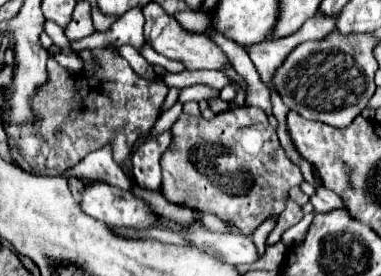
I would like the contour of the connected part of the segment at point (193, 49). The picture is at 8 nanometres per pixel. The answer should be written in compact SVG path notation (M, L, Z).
M172 19L162 29L158 39L154 39L152 47L164 57L184 63L188 71L224 71L230 67L228 57L216 43L212 43L208 37L200 37L198 33L184 33L184 29L180 29Z

